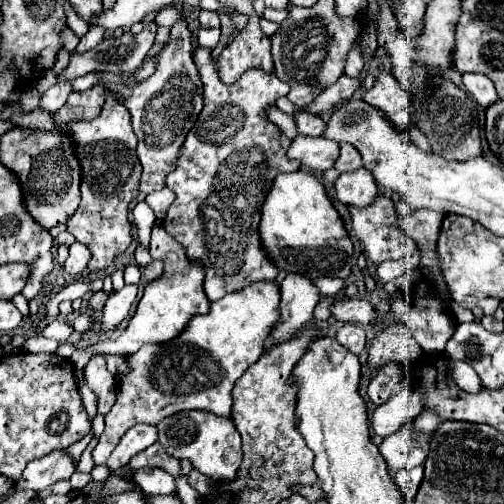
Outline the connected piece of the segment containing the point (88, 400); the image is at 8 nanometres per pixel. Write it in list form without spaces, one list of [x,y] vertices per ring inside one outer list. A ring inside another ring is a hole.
[[[83,379],[79,385],[79,392],[83,399],[83,404],[86,407],[89,419],[91,420],[95,414],[97,414],[97,397],[92,390],[86,385],[86,381]]]

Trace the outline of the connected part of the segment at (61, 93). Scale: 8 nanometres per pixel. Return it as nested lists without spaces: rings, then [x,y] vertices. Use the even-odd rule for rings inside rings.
[[[65,80],[65,82],[59,82],[59,84],[55,84],[53,88],[49,88],[43,96],[41,96],[41,108],[43,110],[47,110],[47,112],[57,112],[63,104],[65,104],[65,100],[67,100],[67,96],[73,92],[73,88],[71,88],[71,82],[69,80]]]

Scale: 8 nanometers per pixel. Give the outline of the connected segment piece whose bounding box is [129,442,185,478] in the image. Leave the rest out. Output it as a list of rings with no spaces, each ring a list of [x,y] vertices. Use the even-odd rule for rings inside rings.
[[[159,442],[151,444],[147,450],[143,450],[141,454],[137,454],[137,456],[129,462],[129,470],[131,470],[131,472],[135,472],[135,470],[139,470],[139,468],[161,468],[161,470],[169,472],[173,478],[185,476],[185,474],[181,472],[181,464],[179,464],[175,458],[167,456],[167,452],[161,448]]]

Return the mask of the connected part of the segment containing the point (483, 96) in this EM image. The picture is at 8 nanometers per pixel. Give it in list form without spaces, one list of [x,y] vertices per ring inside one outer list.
[[[463,74],[463,84],[465,84],[467,92],[469,92],[483,108],[487,108],[487,106],[491,106],[493,102],[499,100],[493,82],[489,82],[489,78],[485,78],[485,74]]]

